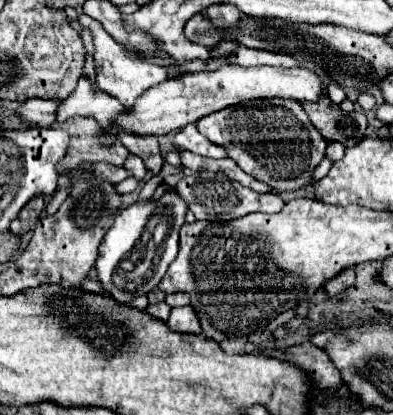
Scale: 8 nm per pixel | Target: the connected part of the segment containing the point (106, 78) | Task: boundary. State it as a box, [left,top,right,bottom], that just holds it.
[80,16,166,108]

